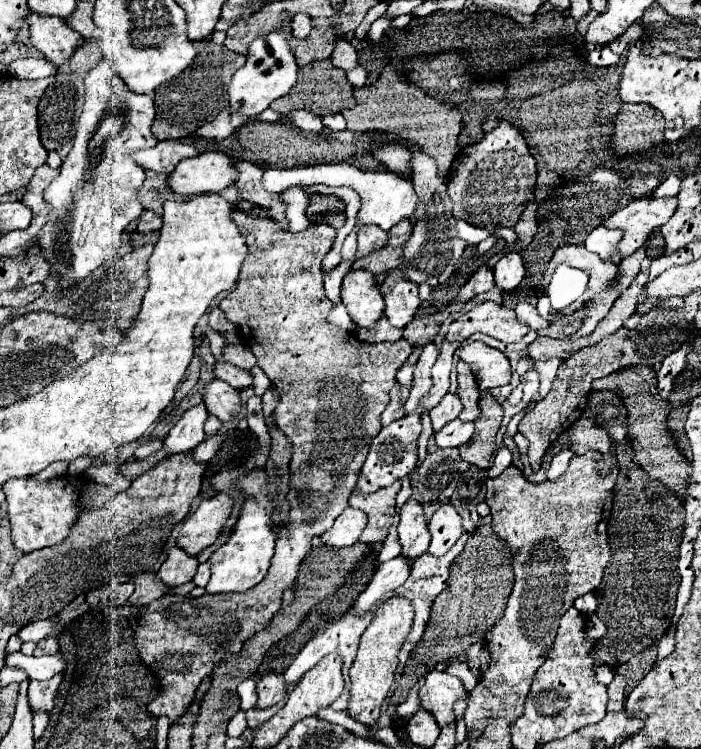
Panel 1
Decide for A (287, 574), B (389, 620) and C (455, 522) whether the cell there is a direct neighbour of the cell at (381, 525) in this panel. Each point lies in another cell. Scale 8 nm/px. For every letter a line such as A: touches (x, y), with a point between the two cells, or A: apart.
A: touches (349, 497)
B: apart
C: apart

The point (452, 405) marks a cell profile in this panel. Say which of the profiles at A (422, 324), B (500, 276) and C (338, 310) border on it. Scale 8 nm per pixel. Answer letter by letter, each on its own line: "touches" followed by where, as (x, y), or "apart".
A: apart
B: apart
C: apart

